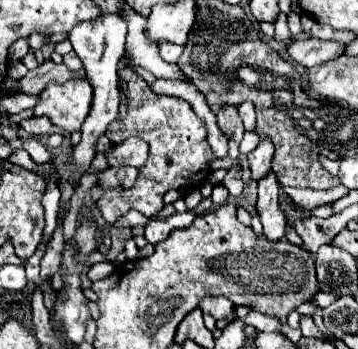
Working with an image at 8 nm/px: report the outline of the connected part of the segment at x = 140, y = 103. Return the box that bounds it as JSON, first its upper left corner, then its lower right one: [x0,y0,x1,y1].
[97,68,215,224]

